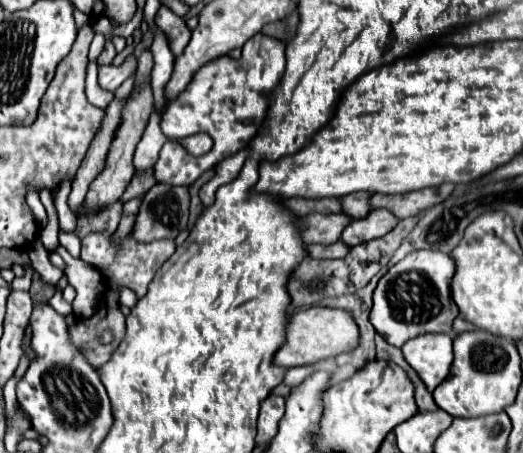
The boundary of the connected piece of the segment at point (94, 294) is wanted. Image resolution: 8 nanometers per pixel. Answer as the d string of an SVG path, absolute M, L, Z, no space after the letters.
M57 246L55 252L65 260L65 264L67 264L65 276L77 292L77 298L73 300L73 314L81 320L91 318L95 314L97 300L101 298L101 294L105 290L101 272L95 266L83 262L81 258L73 258L63 246Z

